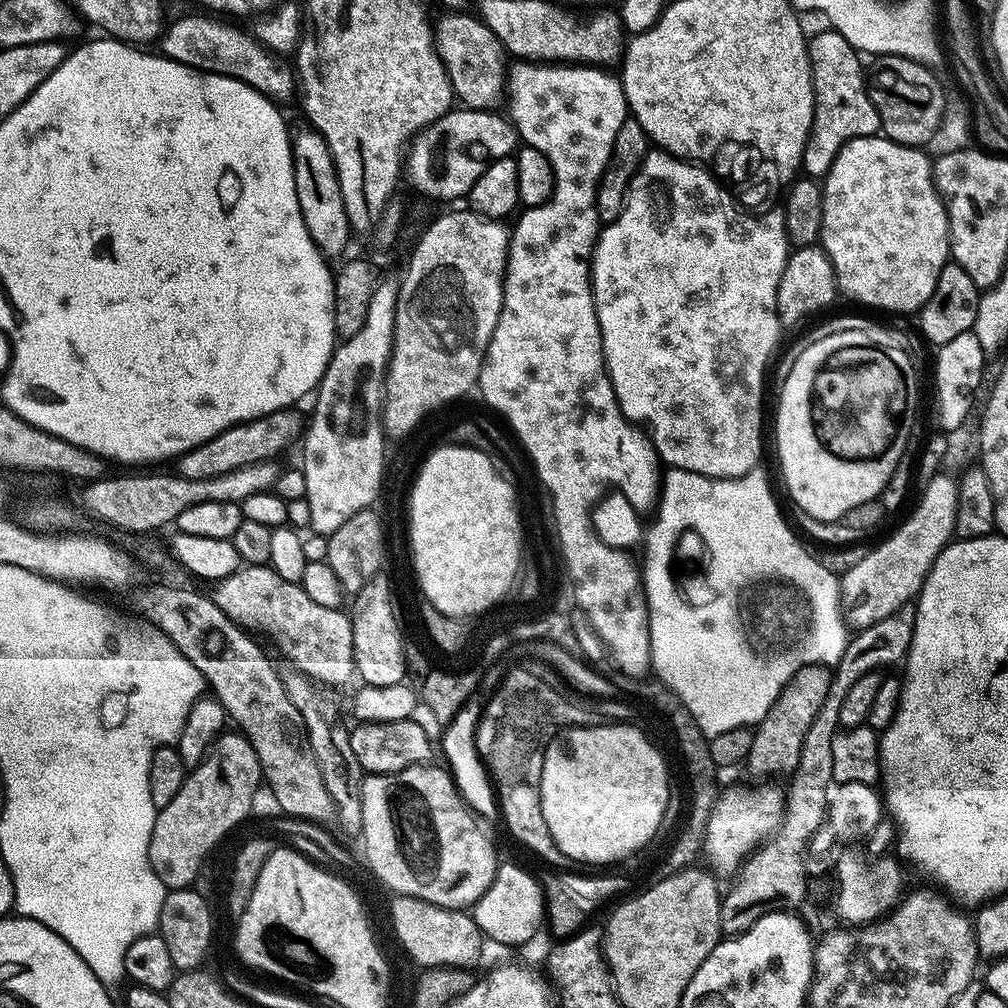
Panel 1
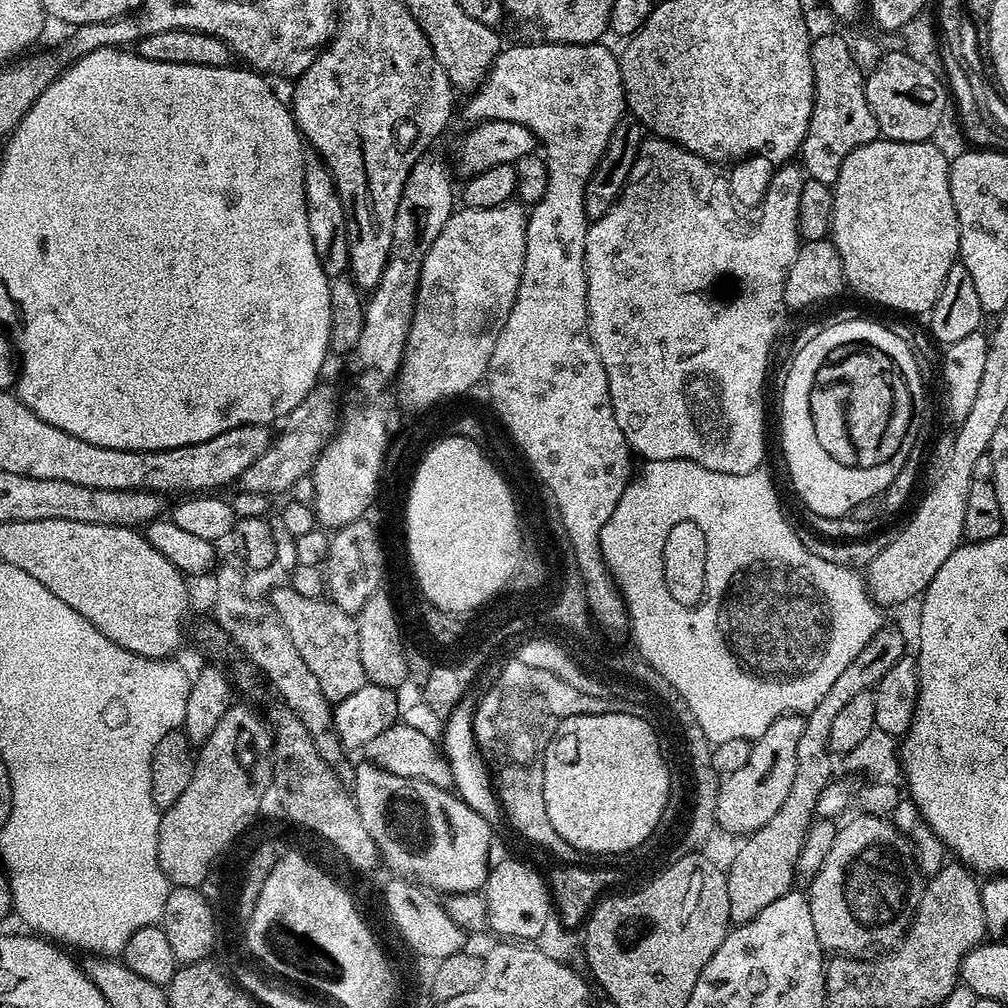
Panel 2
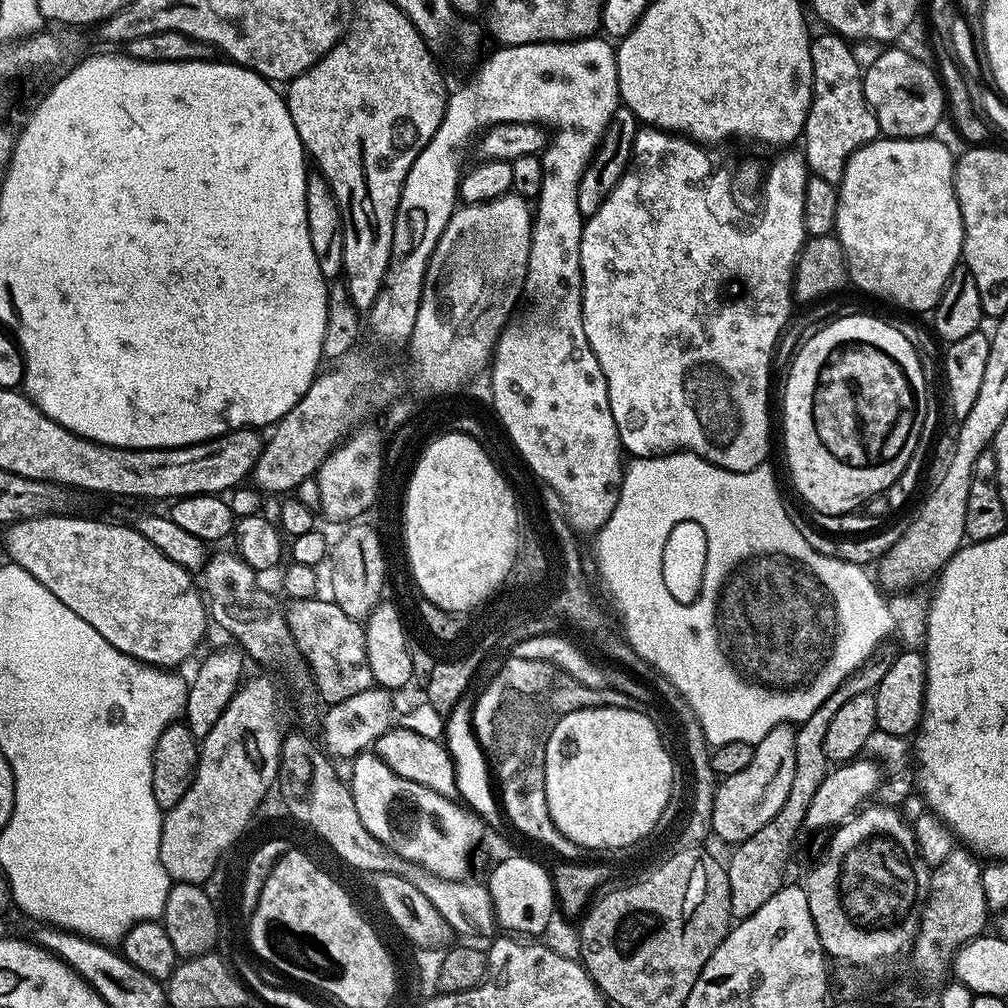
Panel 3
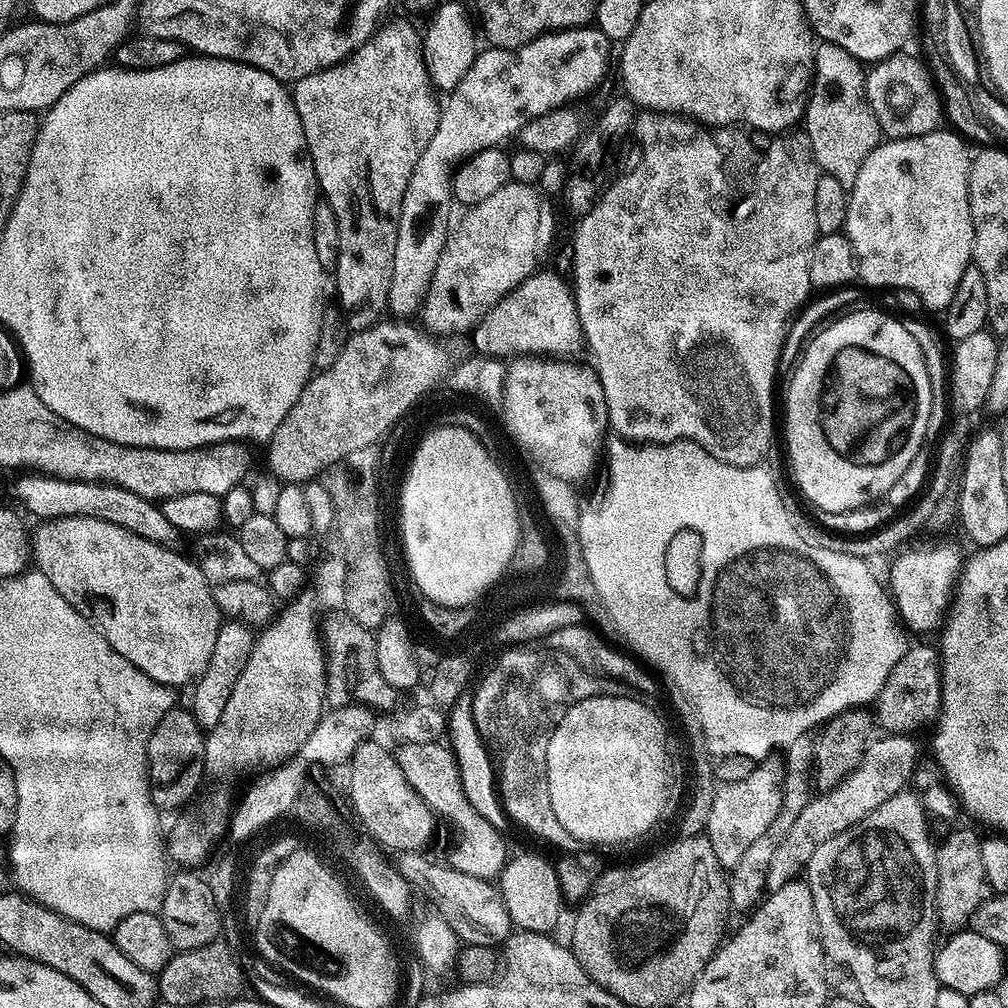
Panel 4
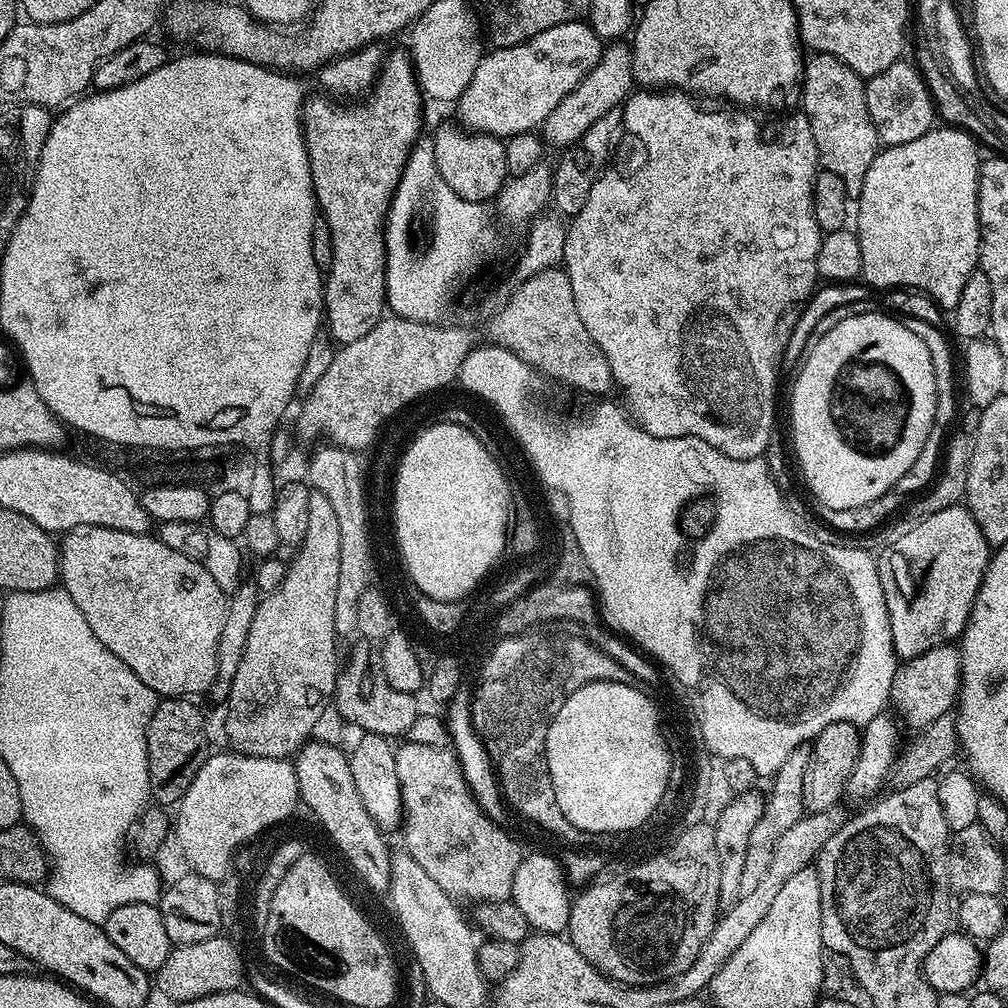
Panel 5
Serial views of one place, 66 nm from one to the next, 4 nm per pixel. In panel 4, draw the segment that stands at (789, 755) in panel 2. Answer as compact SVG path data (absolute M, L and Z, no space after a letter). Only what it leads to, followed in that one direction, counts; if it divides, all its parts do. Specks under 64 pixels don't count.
M769 758L759 761L756 768L742 778L742 782L730 782L717 787L710 806L706 835L714 846L714 854L721 868L736 868L742 854L746 854L746 850L750 850L750 846L770 830L783 802L783 778L783 759Z

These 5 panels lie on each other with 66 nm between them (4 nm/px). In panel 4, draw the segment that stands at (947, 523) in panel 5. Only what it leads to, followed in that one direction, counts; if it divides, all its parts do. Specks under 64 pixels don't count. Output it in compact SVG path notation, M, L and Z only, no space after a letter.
M936 540L933 544L910 547L901 547L891 557L892 569L888 572L888 580L886 576L886 584L903 627L909 633L935 633L946 619L966 556L952 540Z

